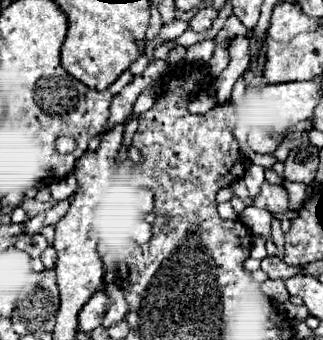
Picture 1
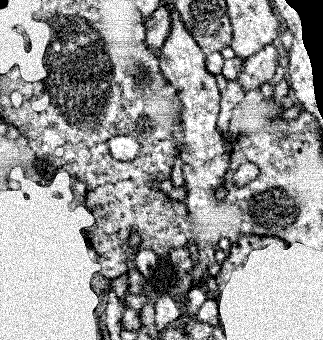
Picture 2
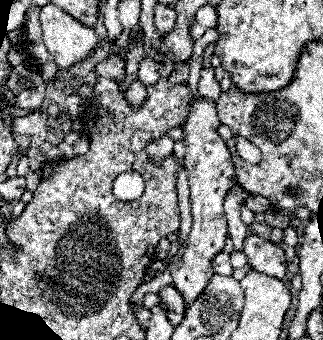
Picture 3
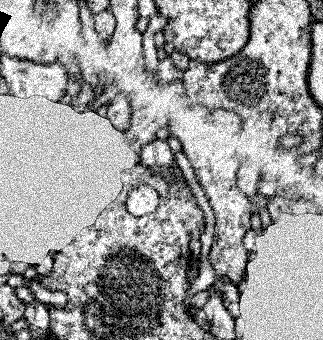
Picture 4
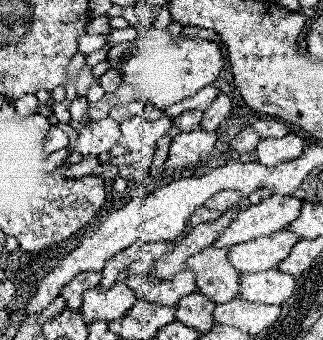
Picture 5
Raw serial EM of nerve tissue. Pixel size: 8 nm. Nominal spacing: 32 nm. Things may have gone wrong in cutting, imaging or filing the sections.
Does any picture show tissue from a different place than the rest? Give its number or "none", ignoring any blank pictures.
5

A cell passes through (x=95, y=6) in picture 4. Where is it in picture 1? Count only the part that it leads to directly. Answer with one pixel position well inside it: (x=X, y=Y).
(x=203, y=18)

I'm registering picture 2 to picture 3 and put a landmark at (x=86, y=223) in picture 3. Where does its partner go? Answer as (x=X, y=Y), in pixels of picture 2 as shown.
(x=79, y=111)

